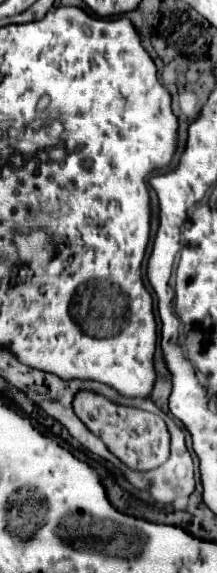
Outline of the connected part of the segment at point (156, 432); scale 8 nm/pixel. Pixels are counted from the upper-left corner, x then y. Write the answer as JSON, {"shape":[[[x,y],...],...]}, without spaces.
{"shape":[[[88,391],[76,395],[74,411],[80,421],[106,443],[108,451],[112,451],[126,467],[132,467],[134,471],[152,471],[160,467],[170,455],[170,433],[166,429],[166,423],[154,413],[120,407],[110,403],[102,395],[94,395]]]}

